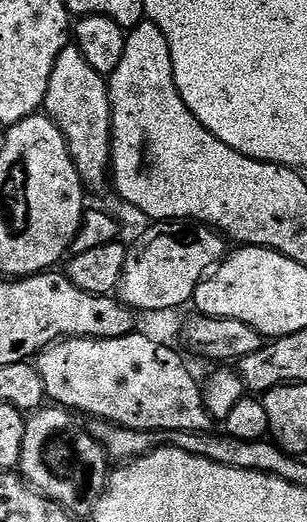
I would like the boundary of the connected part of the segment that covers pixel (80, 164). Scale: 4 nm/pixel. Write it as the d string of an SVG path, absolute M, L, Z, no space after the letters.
M67 46L56 58L56 66L52 66L52 74L48 82L48 94L44 105L45 115L60 126L64 138L68 142L70 157L82 176L83 185L98 188L107 183L110 167L110 86L107 77L100 75L92 66L88 66L88 58L76 46Z

